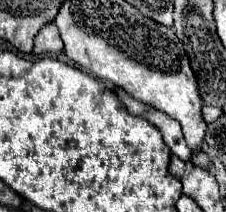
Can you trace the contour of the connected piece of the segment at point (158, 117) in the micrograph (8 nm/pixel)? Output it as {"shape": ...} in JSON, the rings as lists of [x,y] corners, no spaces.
{"shape":[[[117,88],[117,96],[119,96],[119,100],[125,104],[125,108],[131,114],[145,118],[151,124],[155,124],[155,128],[159,128],[165,144],[171,148],[171,152],[175,156],[179,156],[181,160],[189,160],[191,158],[191,150],[189,150],[189,146],[187,146],[187,142],[183,138],[183,132],[181,132],[181,126],[179,126],[177,120],[173,120],[171,116],[167,116],[167,114],[163,114],[163,112],[159,112],[159,110],[143,104],[143,102],[131,98],[121,88]]]}

